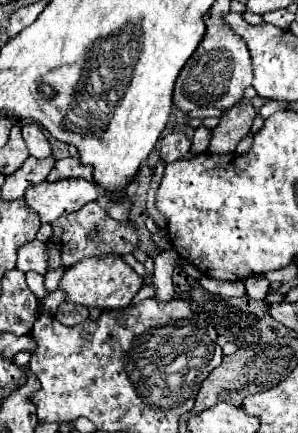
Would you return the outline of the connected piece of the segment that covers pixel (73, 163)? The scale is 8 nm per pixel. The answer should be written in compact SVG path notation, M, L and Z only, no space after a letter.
M66 157L66 159L60 159L54 169L50 171L48 179L46 181L60 181L60 179L70 179L70 177L82 177L90 183L94 183L94 177L92 177L92 167L90 165L82 165L78 159L74 157Z

